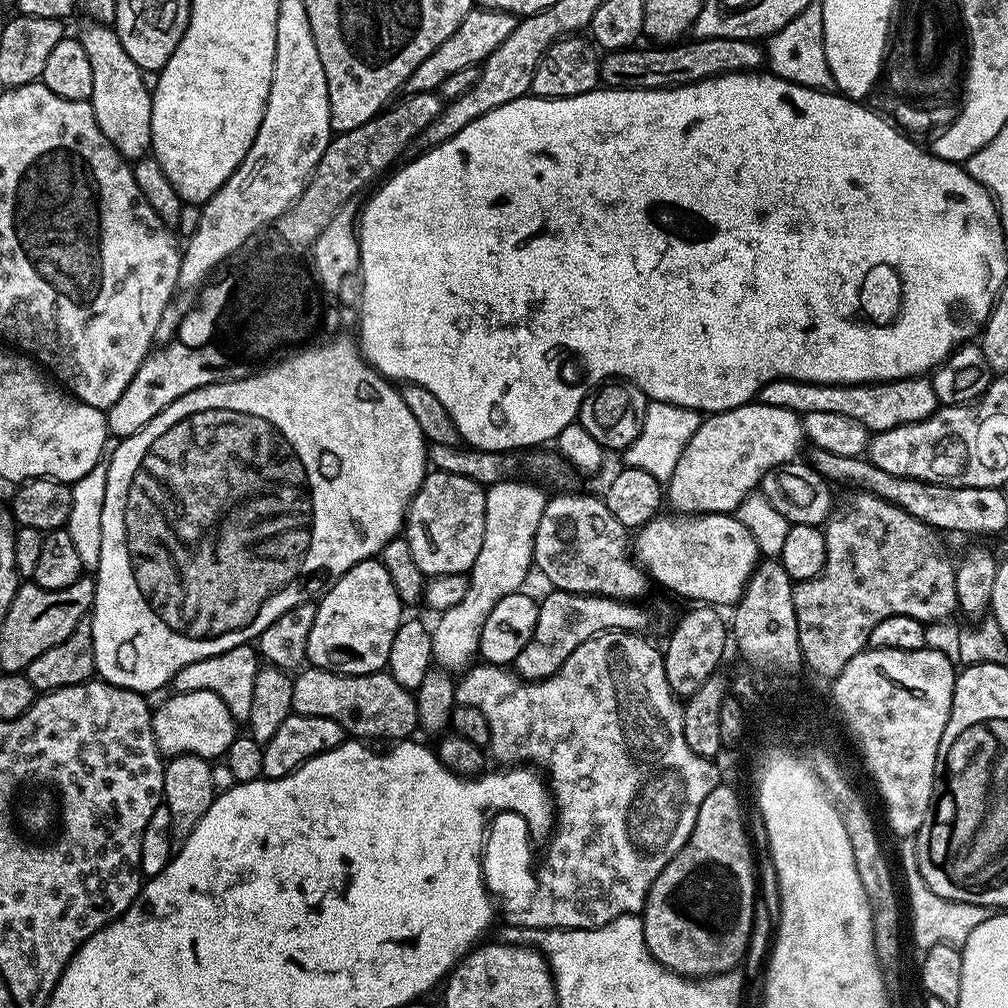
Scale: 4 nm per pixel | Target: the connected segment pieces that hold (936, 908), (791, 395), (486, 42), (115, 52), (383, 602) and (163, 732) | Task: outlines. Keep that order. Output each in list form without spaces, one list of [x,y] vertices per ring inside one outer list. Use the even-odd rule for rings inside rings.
[[[908,842],[900,852],[900,868],[904,871],[904,884],[908,887],[908,904],[912,907],[912,936],[920,950],[927,950],[935,944],[955,944],[962,946],[966,938],[977,926],[982,926],[989,916],[989,909],[977,904],[963,904],[942,898],[926,886],[922,874],[918,870],[918,858],[916,857],[915,843]]]
[[[931,379],[890,380],[882,384],[804,384],[801,380],[771,380],[761,386],[759,403],[791,412],[837,412],[864,425],[869,433],[888,431],[925,420],[938,408]]]
[[[481,7],[468,12],[458,26],[458,30],[454,30],[454,34],[450,34],[450,38],[446,38],[446,42],[442,42],[442,46],[434,50],[434,54],[430,54],[430,58],[426,58],[426,62],[422,62],[418,70],[414,70],[406,85],[407,95],[416,96],[419,92],[436,92],[440,84],[446,82],[446,78],[450,78],[450,74],[458,74],[458,70],[483,65],[485,58],[498,46],[502,46],[506,38],[510,38],[517,23],[517,17],[511,16],[509,12],[494,12]]]
[[[87,22],[80,28],[78,39],[90,58],[94,77],[91,106],[104,136],[118,150],[125,161],[143,160],[152,150],[152,93],[145,73],[126,54],[115,27]]]
[[[364,559],[352,569],[334,580],[334,583],[319,597],[316,604],[314,626],[308,639],[307,663],[313,668],[326,668],[330,672],[338,672],[341,676],[370,676],[381,671],[388,663],[390,646],[394,642],[394,634],[402,623],[402,601],[396,593],[394,582],[390,582],[390,574],[379,559]]]
[[[194,690],[193,692],[177,691],[160,709],[152,712],[152,729],[156,735],[156,742],[161,746],[167,744],[180,744],[179,751],[190,756],[201,756],[202,759],[212,762],[215,756],[223,757],[228,748],[235,742],[238,735],[233,709],[218,694],[206,690]]]

